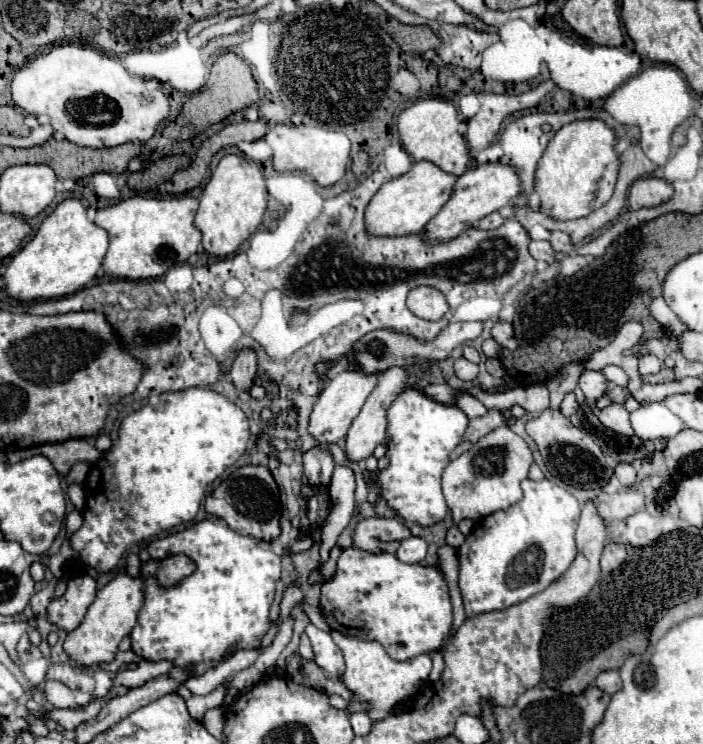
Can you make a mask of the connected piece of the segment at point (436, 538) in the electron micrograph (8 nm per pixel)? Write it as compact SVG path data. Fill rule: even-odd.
M446 516L444 520L440 520L432 526L424 526L424 528L418 526L418 536L428 542L428 556L426 556L426 560L422 560L422 566L436 566L436 550L438 550L438 546L444 544L446 530L452 524L454 524L452 516Z

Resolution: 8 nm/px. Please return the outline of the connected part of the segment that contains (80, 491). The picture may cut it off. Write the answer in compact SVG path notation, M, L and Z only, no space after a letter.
M83 484L68 485L67 495L76 509L83 510L85 508L86 505L85 500L87 500L87 496L85 493L85 486L83 486Z

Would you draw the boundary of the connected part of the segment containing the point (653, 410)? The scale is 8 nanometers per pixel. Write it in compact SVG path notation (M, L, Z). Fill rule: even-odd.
M644 402L630 414L632 428L642 440L676 436L684 424L662 402Z

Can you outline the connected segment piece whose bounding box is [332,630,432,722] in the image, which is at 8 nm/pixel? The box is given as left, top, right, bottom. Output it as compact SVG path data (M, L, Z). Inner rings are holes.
M336 630L332 632L332 638L340 646L340 650L344 654L344 662L346 662L346 672L344 672L342 680L356 694L348 712L364 710L370 714L370 718L374 722L384 720L394 710L394 706L402 698L412 696L418 690L418 686L422 682L426 682L426 678L430 674L430 668L432 668L430 654L420 654L410 660L398 662L398 660L392 660L388 656L388 652L384 650L384 646L376 640L368 640L368 638L360 638L360 636L344 636L342 632L336 632Z

